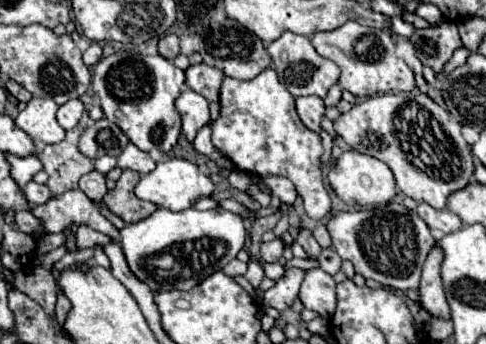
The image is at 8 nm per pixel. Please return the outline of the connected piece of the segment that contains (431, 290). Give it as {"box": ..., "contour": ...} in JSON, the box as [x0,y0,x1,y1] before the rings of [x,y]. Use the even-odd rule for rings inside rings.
{"box":[419,247,449,319],"contour":[[[433,247],[427,255],[425,265],[423,265],[419,293],[421,293],[423,309],[427,309],[431,315],[447,319],[449,317],[449,305],[445,301],[443,281],[439,275],[441,263],[443,263],[443,251],[439,251],[439,247]]]}

